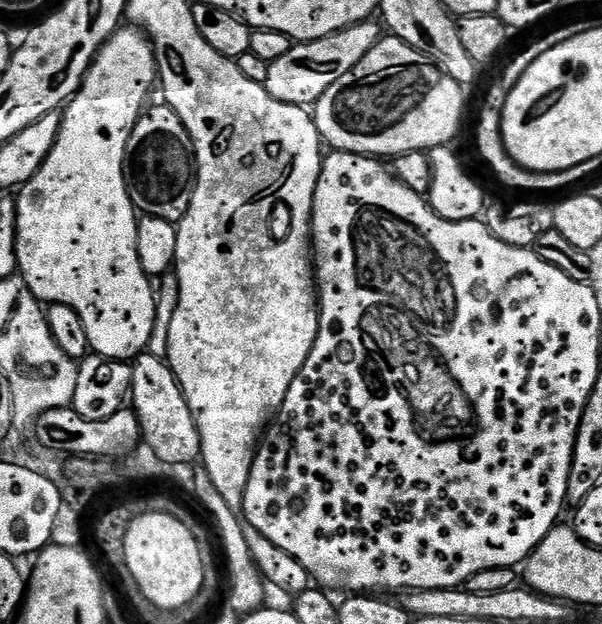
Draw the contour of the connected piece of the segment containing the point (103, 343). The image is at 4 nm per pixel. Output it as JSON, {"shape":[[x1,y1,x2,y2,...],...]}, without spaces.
{"shape":[[136,27,117,29,113,37,96,54,96,60,89,67,87,75,84,76,84,82,80,85,80,92,67,102,62,113,60,130,50,155,42,163,40,170,28,182,19,186,16,197,16,242,18,243,18,263,20,264,19,276,23,277,25,283,30,287,30,291,45,306,70,307,70,311,74,311,78,315,78,319,82,319,82,327,86,327,89,350,93,354,116,361,131,362,139,357,151,346,148,344,151,343,152,332,156,329,156,297,152,294,153,282,142,271,142,263,138,259,138,227,136,226,138,210,128,194,128,184,124,178,124,162,128,156,130,135,134,131,141,113,149,104,148,92,152,88,155,90,157,85,156,52,152,50,152,42,148,40,148,34]]}

